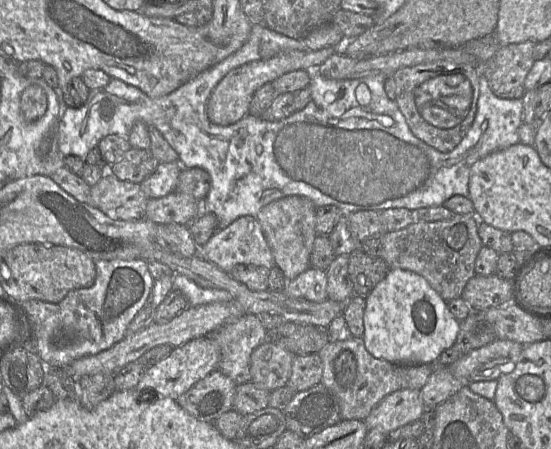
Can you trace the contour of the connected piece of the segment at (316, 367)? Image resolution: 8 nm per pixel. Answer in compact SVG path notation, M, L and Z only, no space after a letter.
M318 353L296 355L292 361L292 373L286 387L295 393L308 390L321 383L323 363Z

